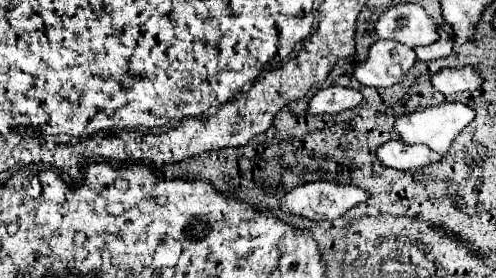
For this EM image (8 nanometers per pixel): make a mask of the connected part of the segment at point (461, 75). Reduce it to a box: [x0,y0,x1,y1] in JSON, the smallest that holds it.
[432,67,480,95]

